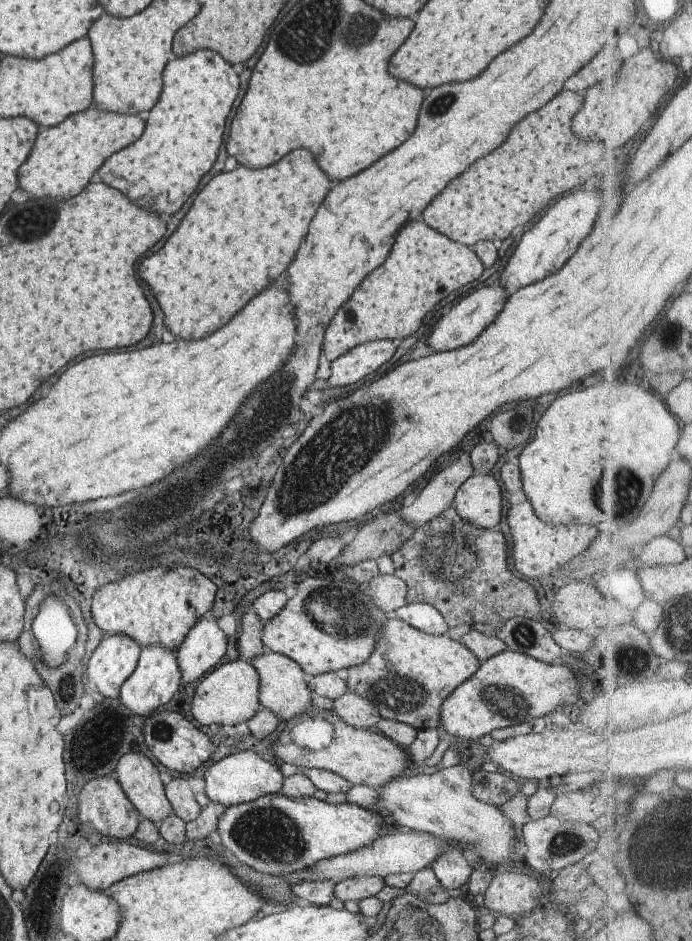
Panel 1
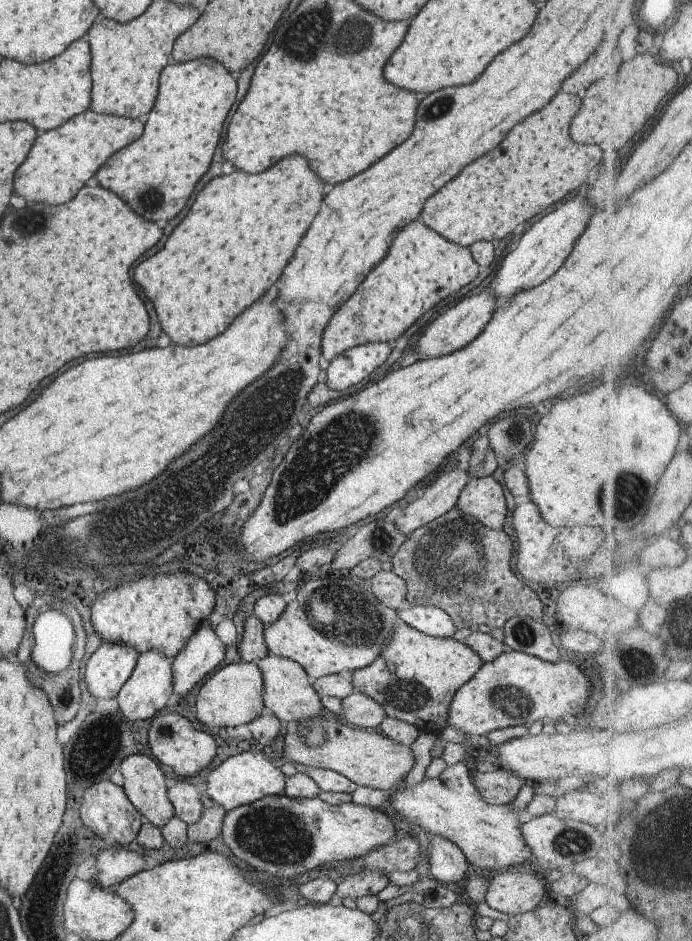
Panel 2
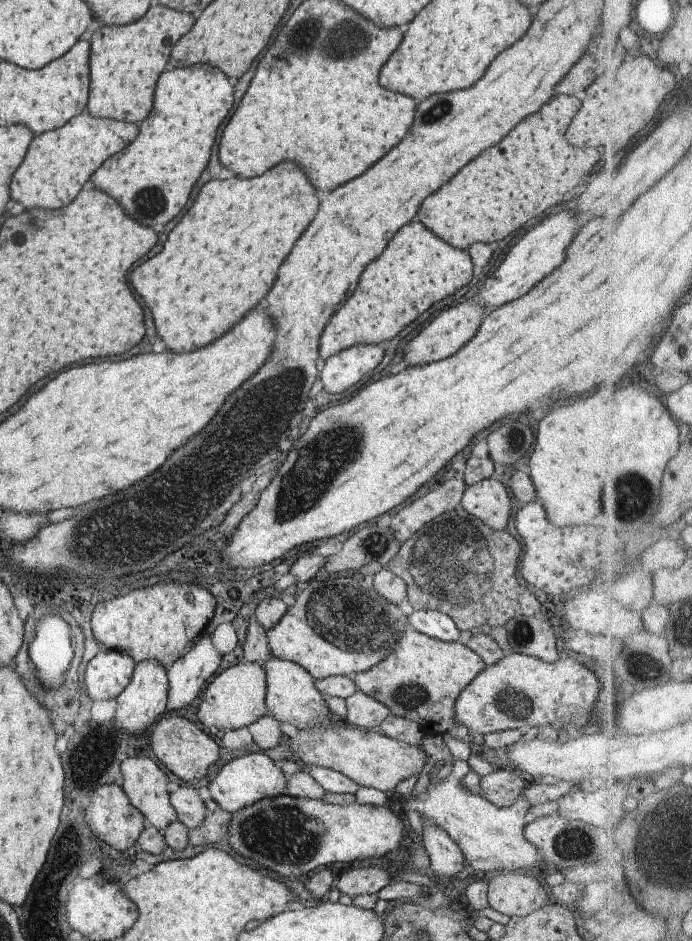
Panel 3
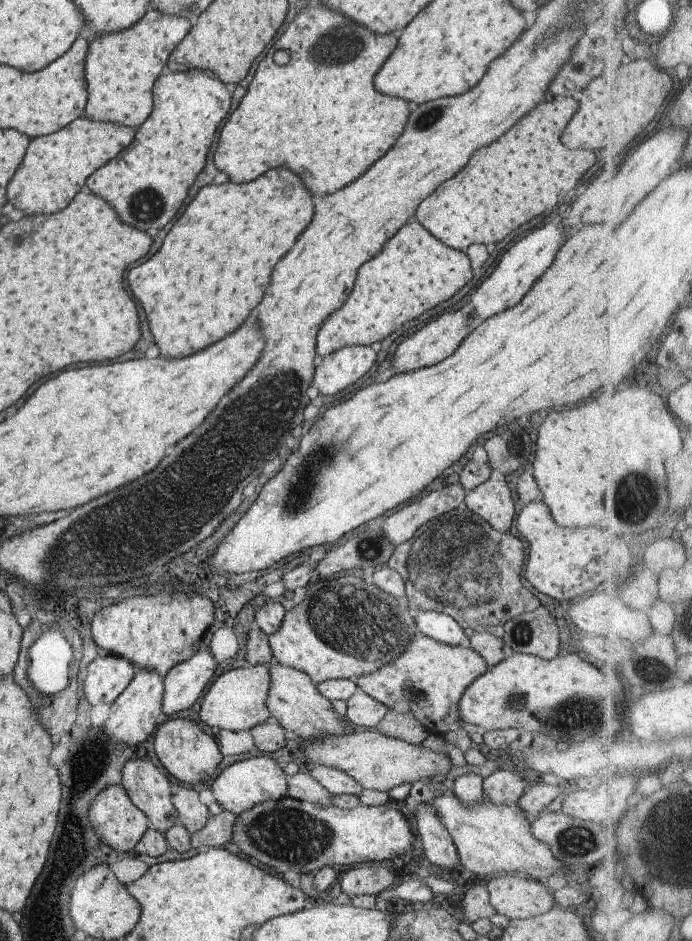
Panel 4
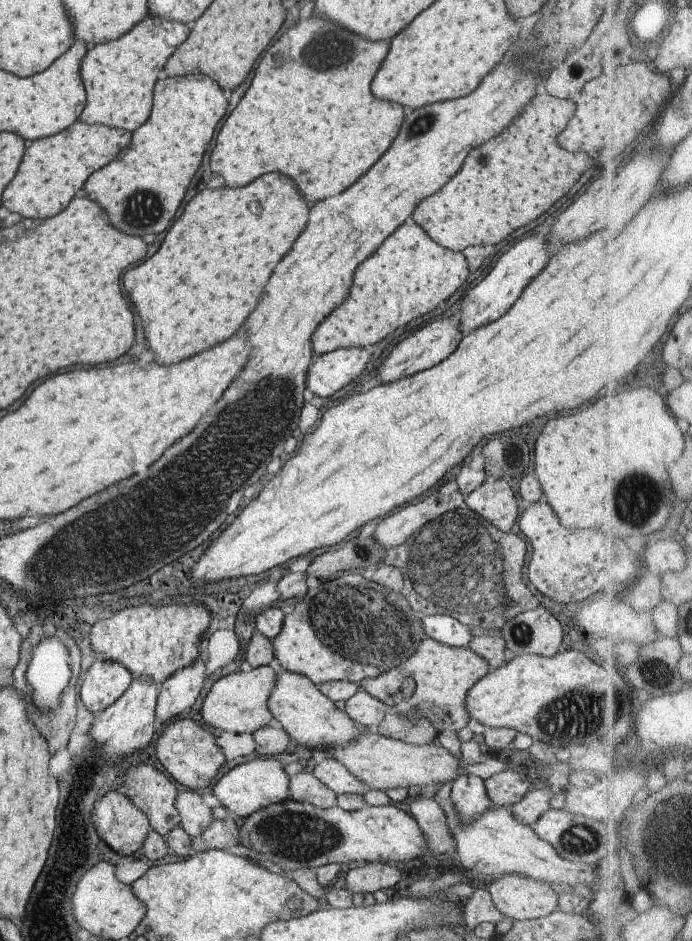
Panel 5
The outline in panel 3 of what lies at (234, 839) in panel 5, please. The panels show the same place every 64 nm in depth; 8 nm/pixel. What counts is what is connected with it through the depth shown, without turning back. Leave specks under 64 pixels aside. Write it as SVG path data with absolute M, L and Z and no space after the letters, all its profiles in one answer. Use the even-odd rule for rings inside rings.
M217 808L208 812L200 826L189 830L189 844L191 846L210 846L216 844L229 835L230 821L233 813Z

